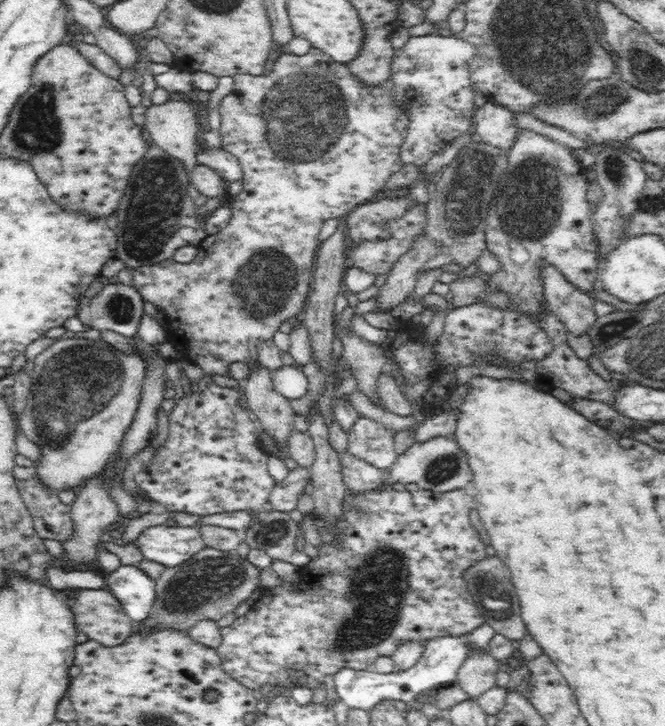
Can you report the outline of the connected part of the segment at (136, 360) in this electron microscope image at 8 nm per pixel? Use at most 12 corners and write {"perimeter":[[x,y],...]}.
{"perimeter":[[62,338],[35,356],[18,430],[56,494],[115,458],[139,405],[142,356]]}

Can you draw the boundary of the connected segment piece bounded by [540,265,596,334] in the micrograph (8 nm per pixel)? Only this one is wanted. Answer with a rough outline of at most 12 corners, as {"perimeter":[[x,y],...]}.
{"perimeter":[[556,267],[540,271],[546,310],[568,332],[584,334],[594,298]]}

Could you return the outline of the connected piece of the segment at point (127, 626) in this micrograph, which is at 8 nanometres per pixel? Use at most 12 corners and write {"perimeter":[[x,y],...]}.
{"perimeter":[[82,589],[74,624],[105,647],[136,631],[110,590]]}

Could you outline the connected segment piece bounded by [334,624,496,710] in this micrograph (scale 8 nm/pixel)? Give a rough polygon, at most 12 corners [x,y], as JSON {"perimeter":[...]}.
{"perimeter":[[484,624],[428,640],[418,662],[390,674],[341,668],[334,683],[348,707],[413,704],[418,693],[456,683],[472,649],[496,634]]}

